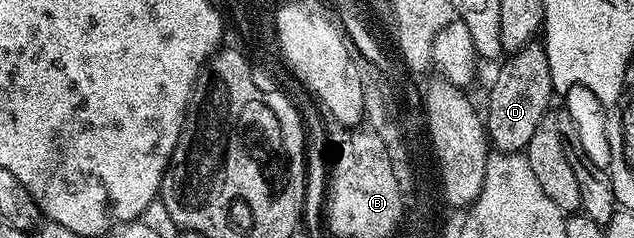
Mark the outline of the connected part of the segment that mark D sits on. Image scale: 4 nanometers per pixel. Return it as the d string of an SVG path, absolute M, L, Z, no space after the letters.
M542 43L528 44L517 53L509 54L498 67L498 74L490 85L490 98L484 108L486 135L489 144L497 152L522 153L536 127L540 127L540 123L551 112L550 100L556 97L552 71L548 71L546 46Z

